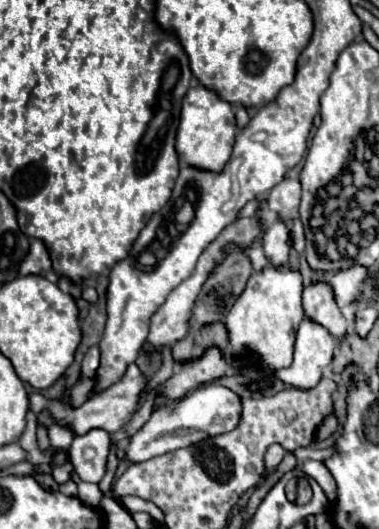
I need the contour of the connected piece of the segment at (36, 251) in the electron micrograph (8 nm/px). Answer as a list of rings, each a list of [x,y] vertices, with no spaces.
[[[35,239],[35,241],[31,241],[29,253],[21,261],[19,275],[41,275],[41,277],[45,277],[49,273],[51,273],[51,265],[49,265],[47,247],[43,245],[43,241]]]

